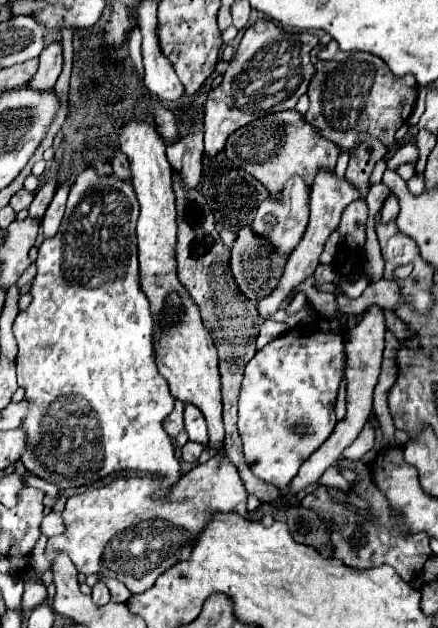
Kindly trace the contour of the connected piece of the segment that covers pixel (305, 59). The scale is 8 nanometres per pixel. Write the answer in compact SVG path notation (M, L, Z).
M256 20L250 28L246 28L244 38L224 72L222 84L208 92L208 100L204 104L206 112L206 148L202 174L206 176L210 170L210 162L220 154L226 146L226 140L234 130L246 126L248 122L294 108L298 98L308 90L308 82L316 66L310 62L310 50L318 44L318 36L310 32L284 32L272 20Z

